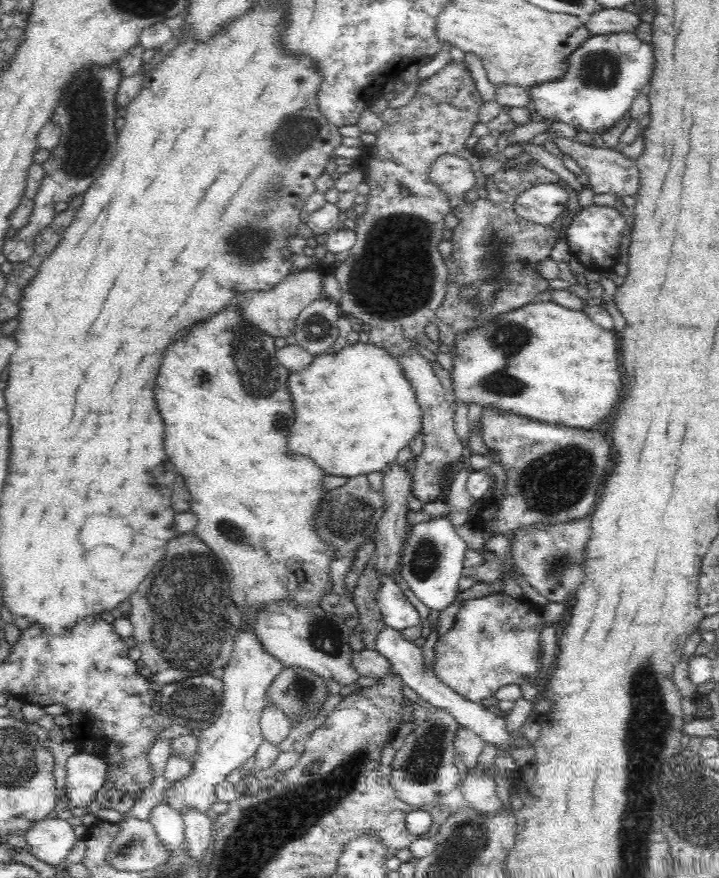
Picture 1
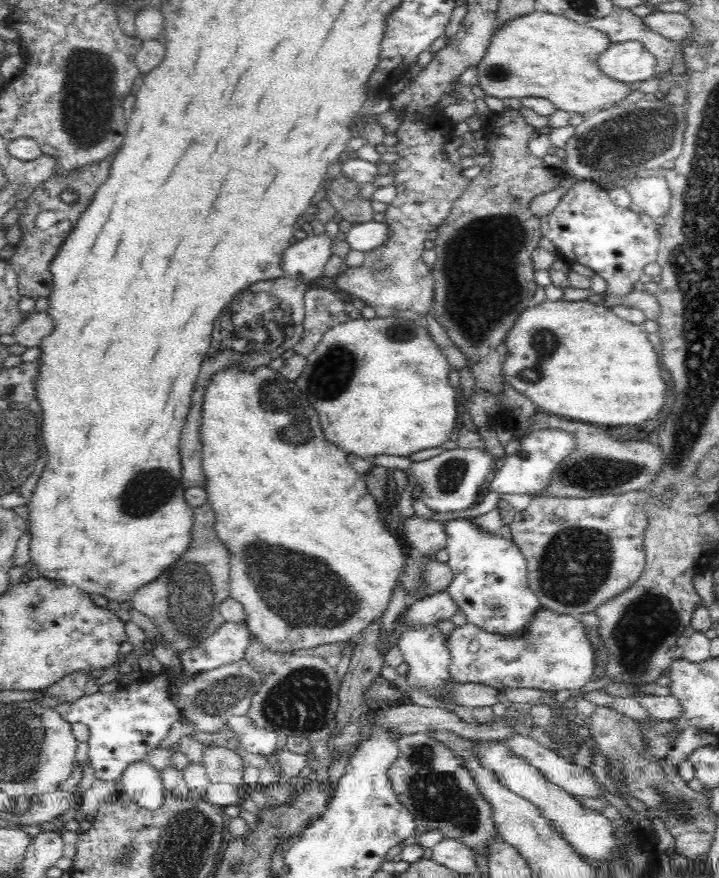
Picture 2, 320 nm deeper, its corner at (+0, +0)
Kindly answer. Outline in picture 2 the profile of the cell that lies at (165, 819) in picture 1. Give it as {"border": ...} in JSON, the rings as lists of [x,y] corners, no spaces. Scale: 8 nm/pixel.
{"border":[[[144,760],[128,764],[119,780],[123,791],[138,806],[148,810],[156,810],[162,804],[162,790],[164,785],[161,771]]]}

